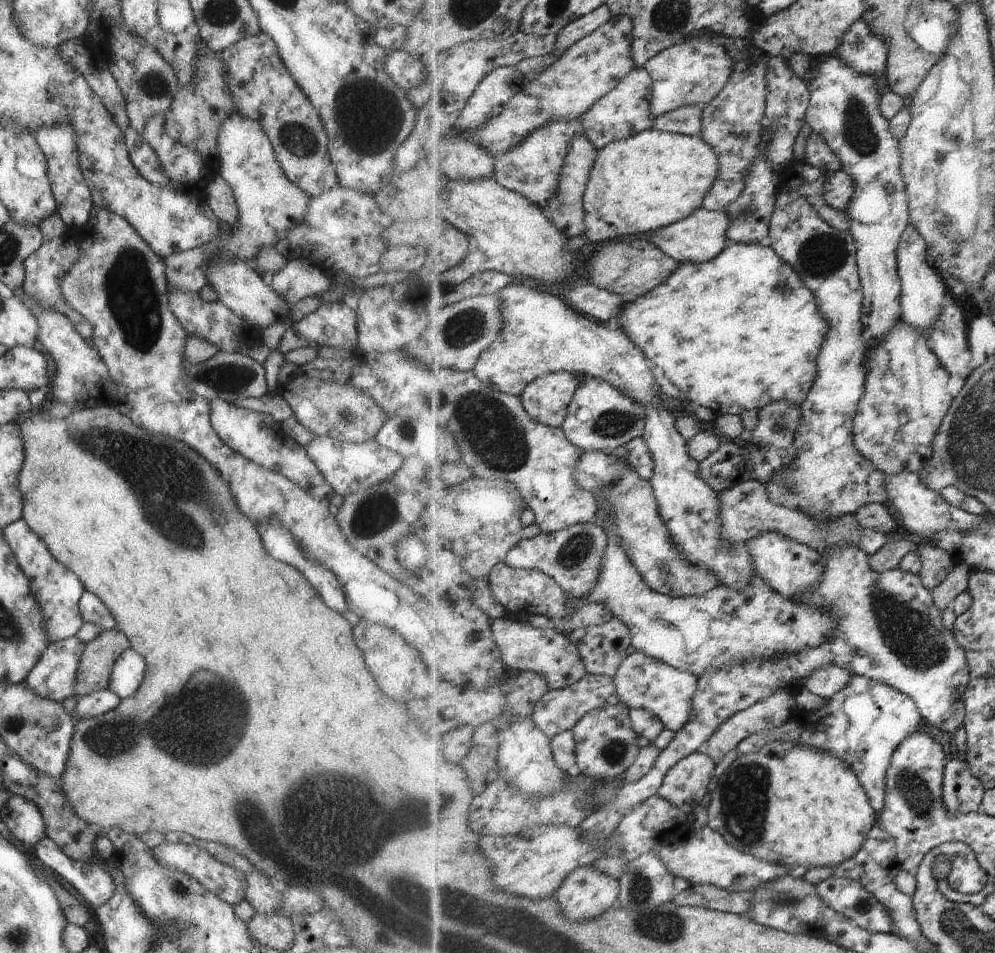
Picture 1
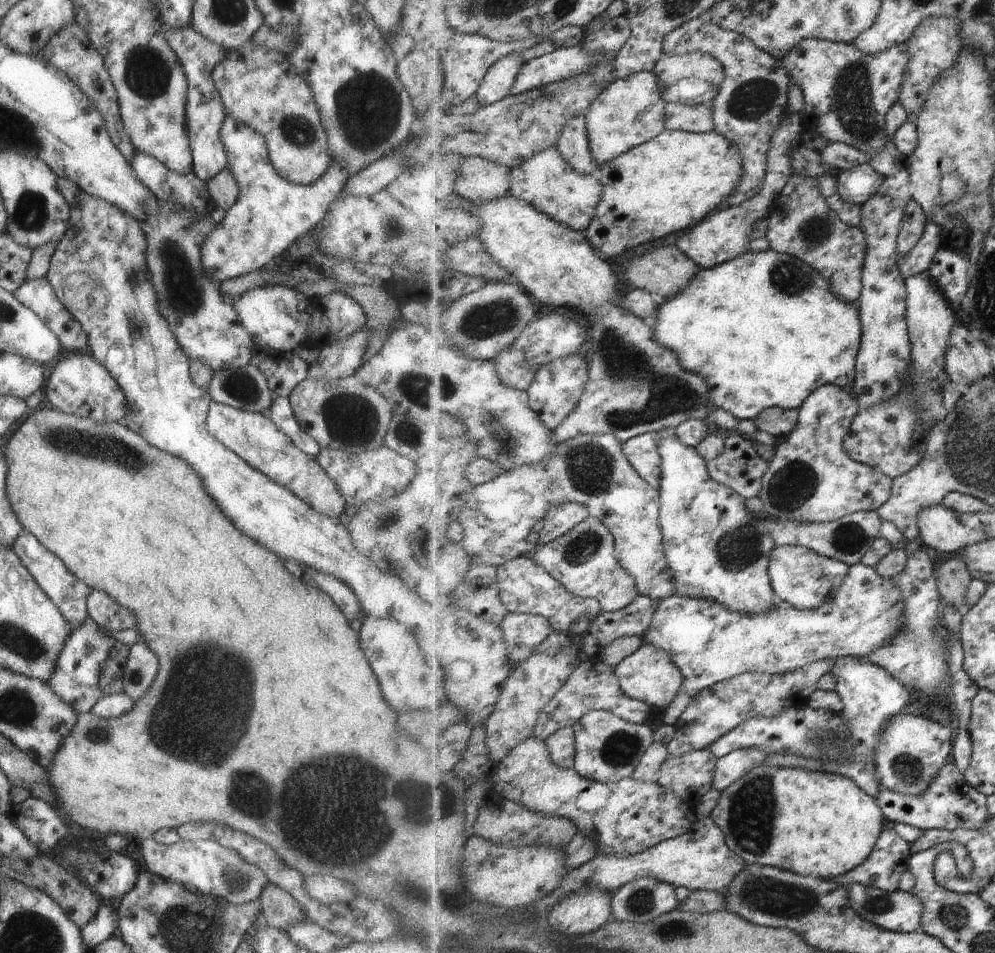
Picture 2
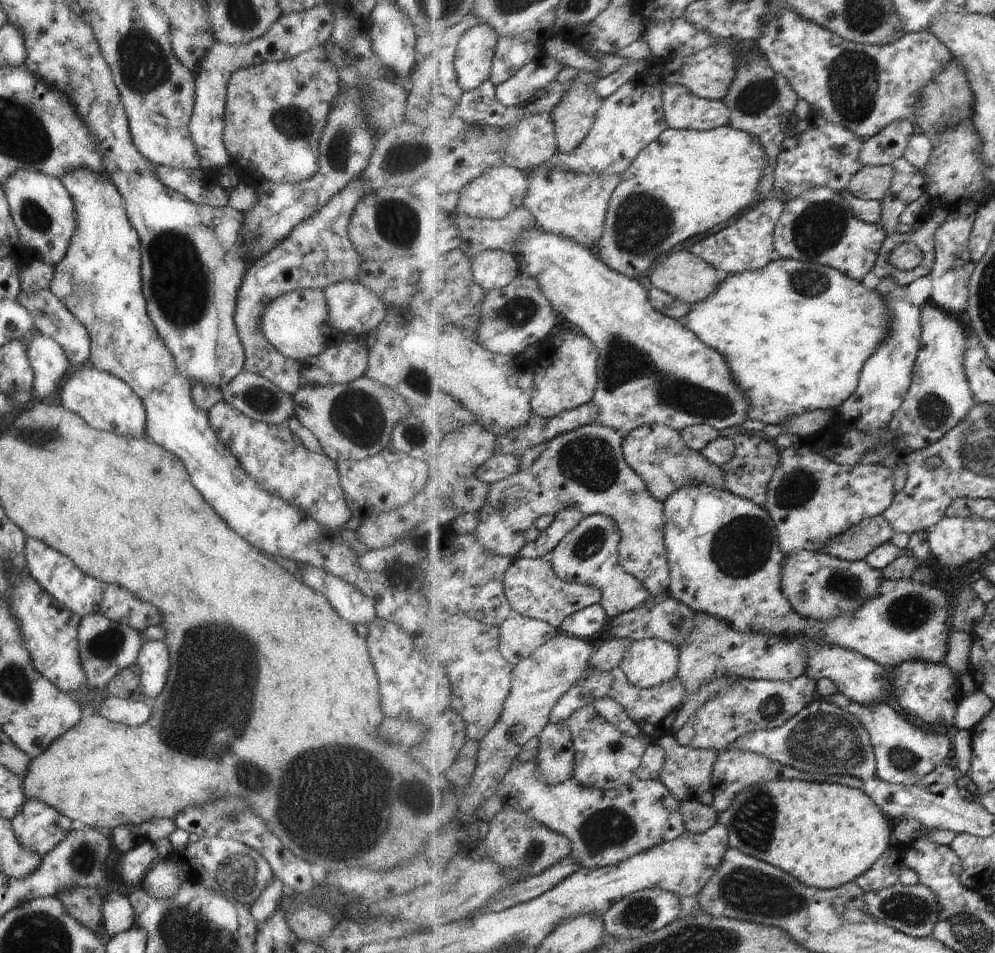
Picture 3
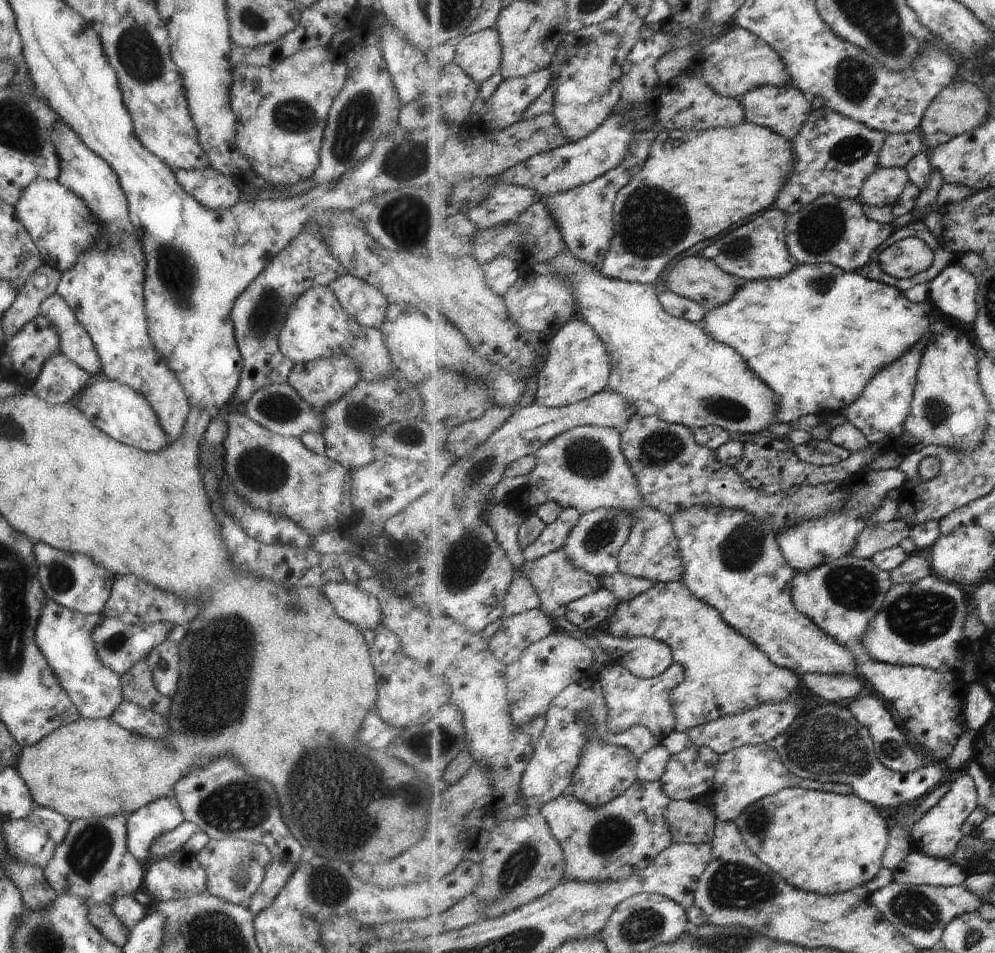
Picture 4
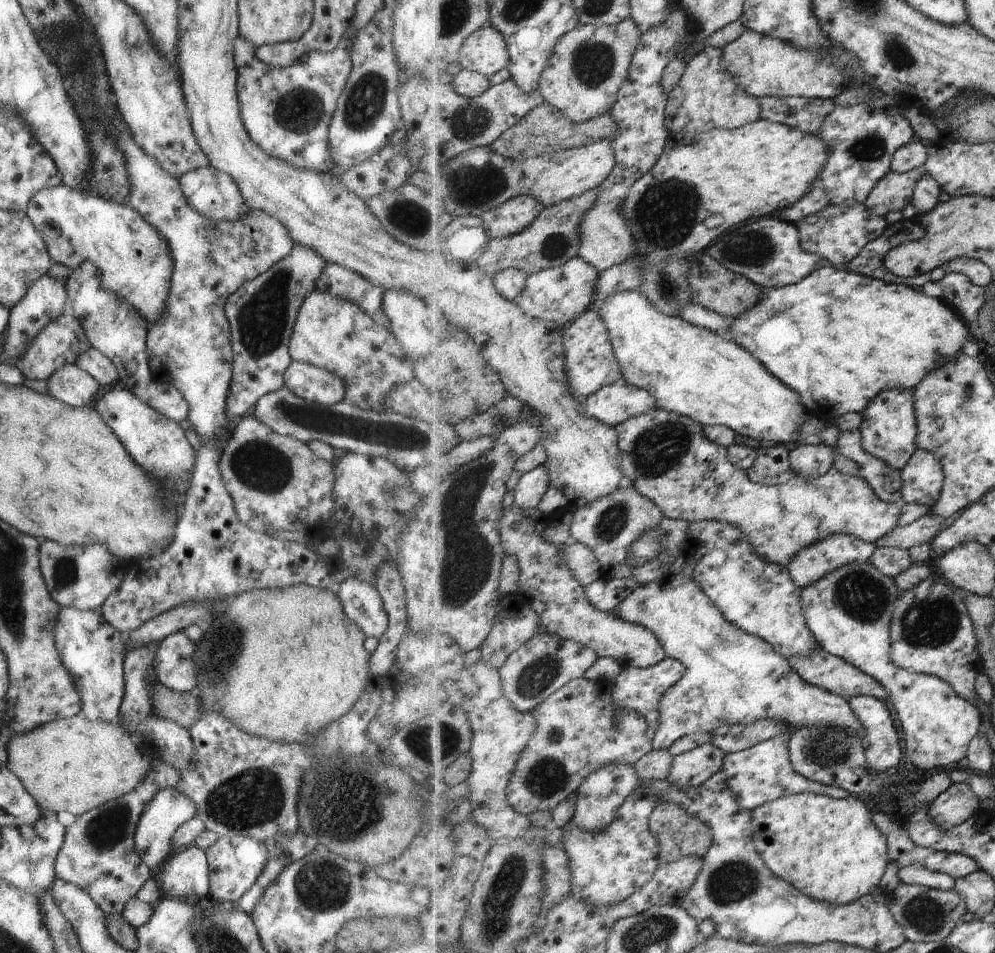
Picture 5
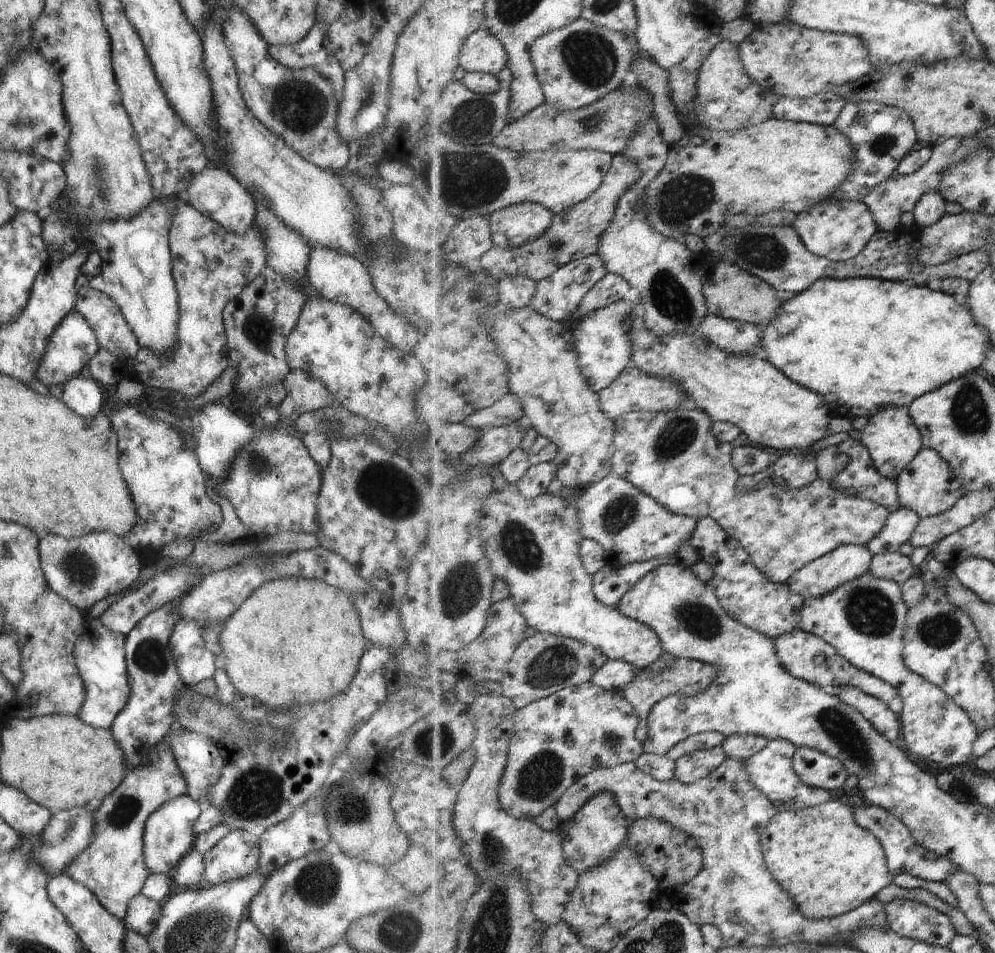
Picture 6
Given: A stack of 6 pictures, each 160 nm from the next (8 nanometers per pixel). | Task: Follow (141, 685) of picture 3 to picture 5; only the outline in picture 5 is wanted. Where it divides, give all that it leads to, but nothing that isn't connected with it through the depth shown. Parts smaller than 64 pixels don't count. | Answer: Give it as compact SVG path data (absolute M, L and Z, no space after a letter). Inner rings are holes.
M183 631L173 632L158 642L153 658L153 672L162 686L173 692L194 692L197 668L193 662L195 643Z

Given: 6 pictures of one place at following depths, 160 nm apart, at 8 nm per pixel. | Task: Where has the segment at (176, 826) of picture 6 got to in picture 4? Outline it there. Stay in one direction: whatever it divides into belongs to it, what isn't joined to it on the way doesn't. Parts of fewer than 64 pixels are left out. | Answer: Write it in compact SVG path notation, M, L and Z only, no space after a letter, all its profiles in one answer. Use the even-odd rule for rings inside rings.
M173 794L149 801L126 818L127 850L139 862L147 860L153 839L183 821L183 813Z

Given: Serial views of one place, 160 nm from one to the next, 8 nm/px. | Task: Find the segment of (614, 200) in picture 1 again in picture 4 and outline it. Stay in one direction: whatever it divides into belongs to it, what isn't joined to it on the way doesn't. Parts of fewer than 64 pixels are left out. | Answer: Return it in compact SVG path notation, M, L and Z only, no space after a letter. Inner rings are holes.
M743 123L736 127L716 128L706 131L667 131L659 130L658 137L652 144L651 148L647 148L648 162L643 170L630 183L620 190L614 208L614 219L616 220L616 236L612 240L612 250L608 252L603 264L599 270L609 278L629 281L630 283L638 282L654 284L669 268L669 264L681 256L683 252L687 252L689 248L693 248L695 244L699 244L701 240L709 240L709 238L717 238L721 232L729 230L731 226L735 226L737 222L749 218L749 216L757 217L759 214L775 207L775 202L781 190L788 182L789 174L794 170L794 144L792 140L776 133L772 128L767 128L753 123Z

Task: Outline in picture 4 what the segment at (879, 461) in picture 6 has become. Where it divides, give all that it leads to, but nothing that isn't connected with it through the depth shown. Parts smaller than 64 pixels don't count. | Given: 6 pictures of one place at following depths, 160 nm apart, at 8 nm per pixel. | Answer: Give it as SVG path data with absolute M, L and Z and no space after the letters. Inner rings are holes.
M923 344L916 345L907 355L881 371L865 387L864 394L851 407L843 411L848 422L863 431L871 445L891 446L893 440L903 434L903 426L912 410L912 400L915 395L924 348Z

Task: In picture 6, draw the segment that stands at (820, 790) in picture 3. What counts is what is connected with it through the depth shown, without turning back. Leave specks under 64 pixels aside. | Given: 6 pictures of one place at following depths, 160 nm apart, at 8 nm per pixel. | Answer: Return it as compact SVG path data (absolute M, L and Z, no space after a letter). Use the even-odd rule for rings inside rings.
M839 800L800 811L778 811L763 831L761 846L764 859L774 879L794 898L803 916L809 919L835 918L854 911L876 898L881 890L894 882L888 869L888 856L881 841L860 824L853 808Z

